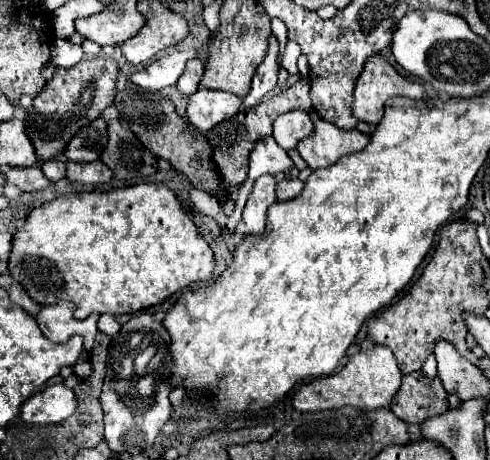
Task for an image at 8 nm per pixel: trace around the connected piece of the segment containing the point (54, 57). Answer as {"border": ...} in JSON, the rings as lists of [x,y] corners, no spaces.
{"border":[[[55,39],[51,49],[51,63],[57,67],[73,67],[79,63],[79,45],[69,39]]]}

